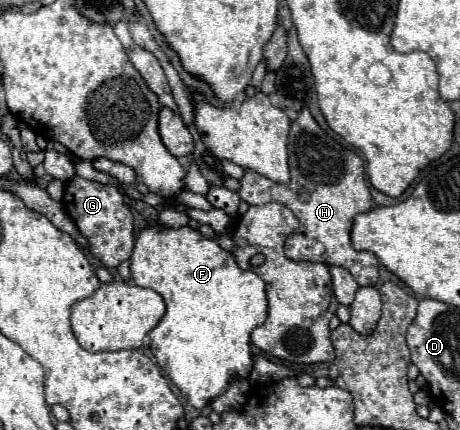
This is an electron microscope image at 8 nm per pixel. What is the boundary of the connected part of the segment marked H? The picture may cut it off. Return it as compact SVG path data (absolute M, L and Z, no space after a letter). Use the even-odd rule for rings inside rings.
M306 106L298 112L298 118L290 124L288 156L290 156L290 174L292 174L288 184L276 184L260 176L258 172L244 170L244 176L240 178L240 198L248 204L258 204L258 206L268 204L268 202L280 202L296 214L296 218L300 220L300 226L284 242L284 254L290 260L308 260L308 262L322 262L328 266L342 266L350 270L350 274L360 286L374 286L378 282L376 256L372 252L358 252L350 244L350 228L352 228L354 216L372 208L372 196L364 178L364 160L356 152L344 148L340 142L328 136L312 118Z

